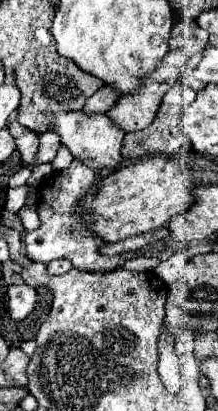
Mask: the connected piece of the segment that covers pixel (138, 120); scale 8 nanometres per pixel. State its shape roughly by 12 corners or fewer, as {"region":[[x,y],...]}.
{"region":[[171,50],[135,94],[105,114],[121,130],[153,122],[163,94],[181,78],[189,56]]}

